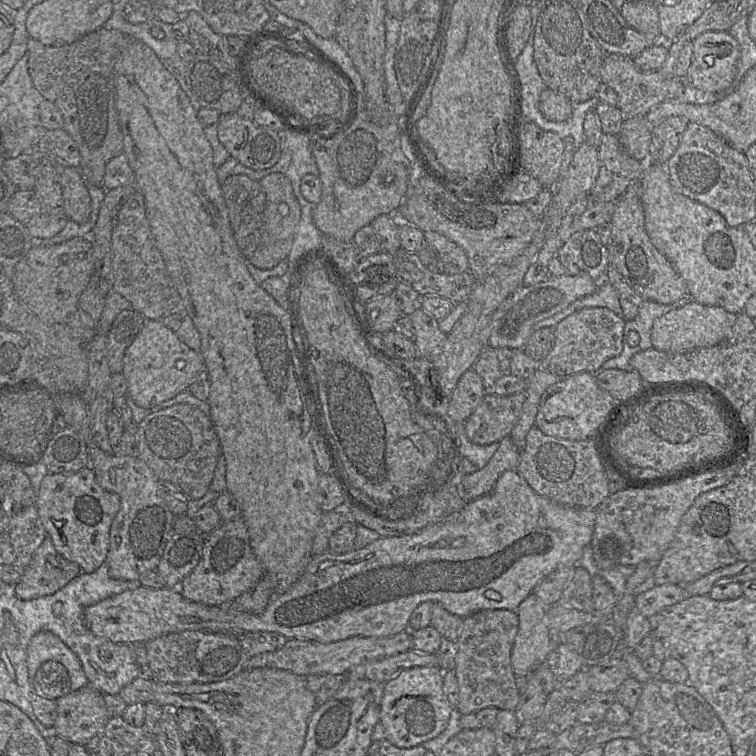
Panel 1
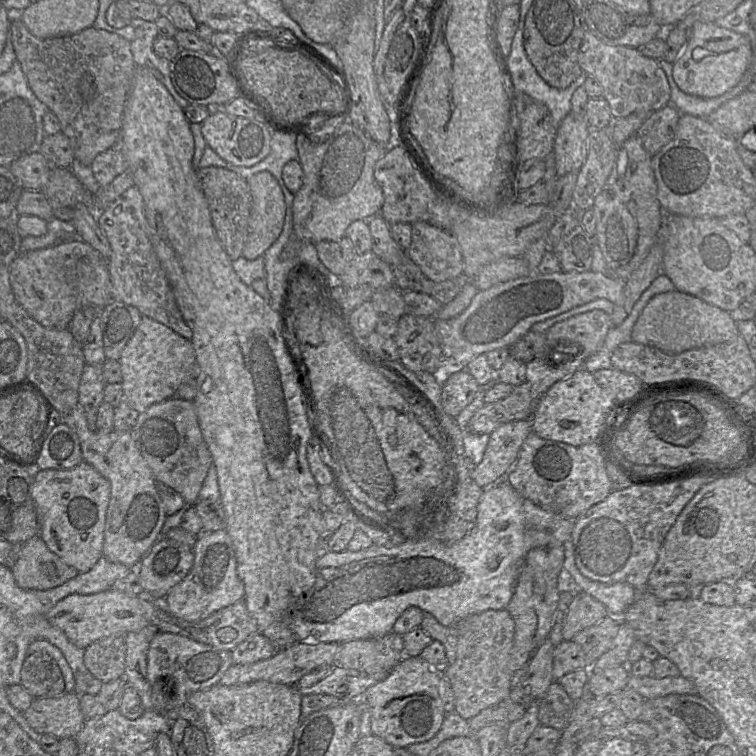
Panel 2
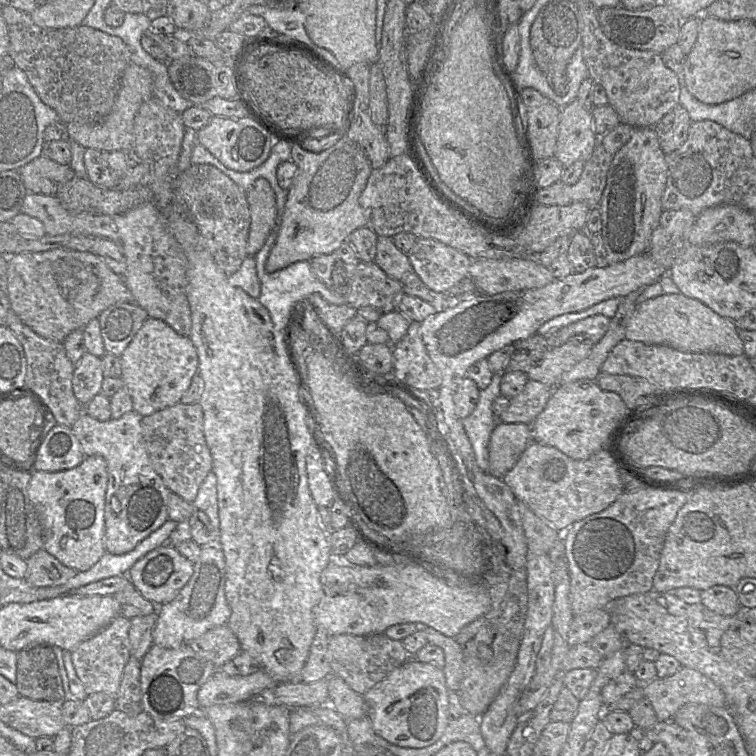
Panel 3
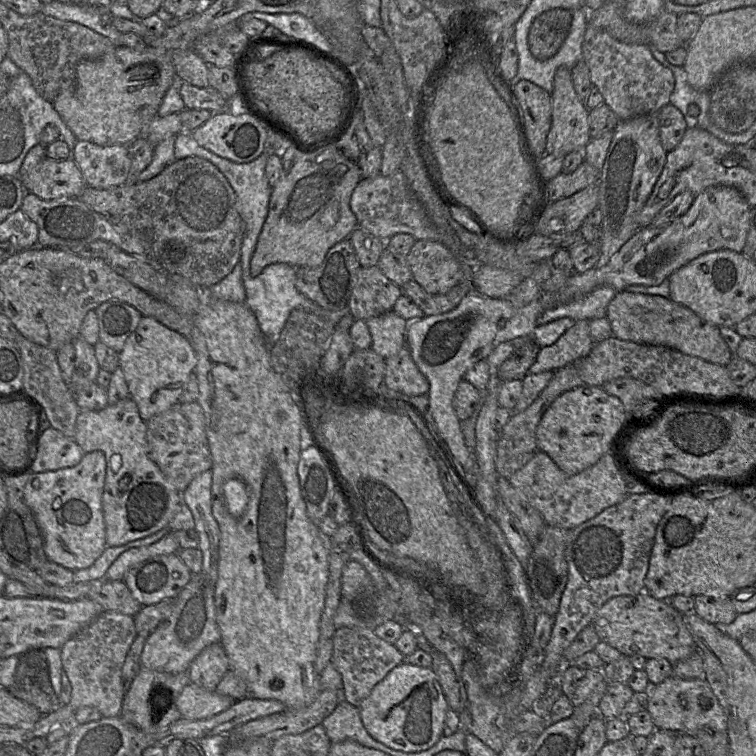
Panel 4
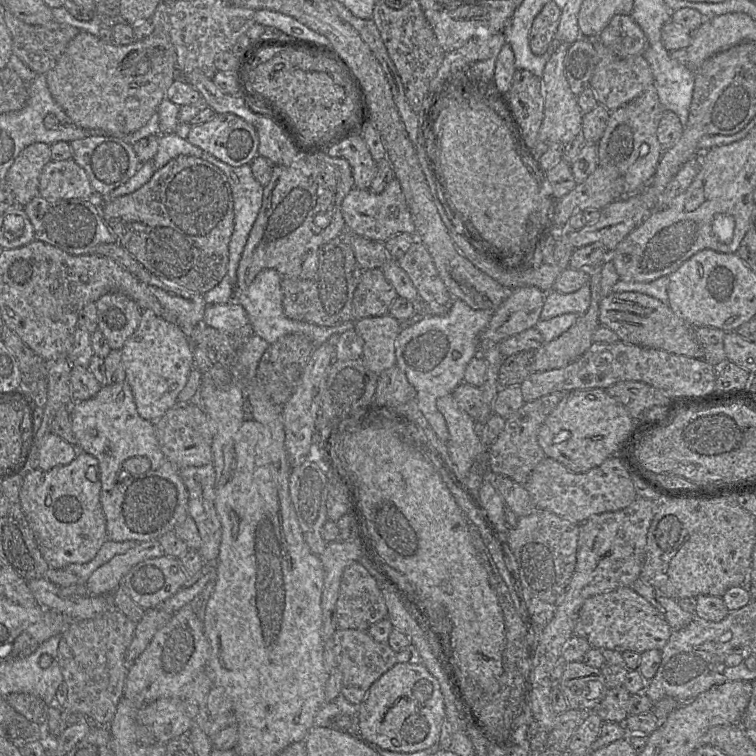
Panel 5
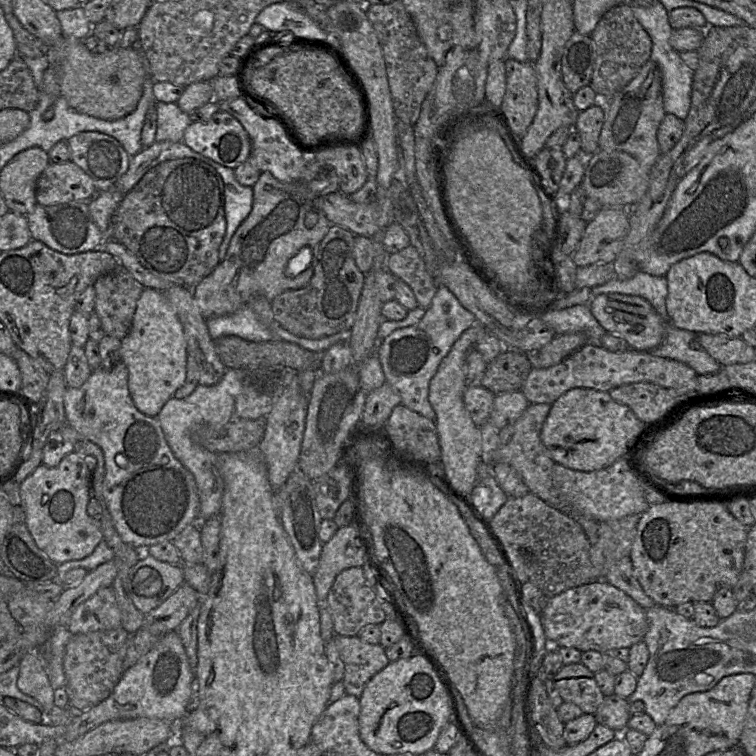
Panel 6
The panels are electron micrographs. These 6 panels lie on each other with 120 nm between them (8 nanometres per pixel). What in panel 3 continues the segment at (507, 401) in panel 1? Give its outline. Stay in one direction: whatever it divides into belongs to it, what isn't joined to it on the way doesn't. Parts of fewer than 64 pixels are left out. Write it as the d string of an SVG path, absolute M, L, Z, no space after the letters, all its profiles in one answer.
M528 379L524 389L510 399L509 406L497 417L497 421L531 425L544 410L553 389L542 382Z

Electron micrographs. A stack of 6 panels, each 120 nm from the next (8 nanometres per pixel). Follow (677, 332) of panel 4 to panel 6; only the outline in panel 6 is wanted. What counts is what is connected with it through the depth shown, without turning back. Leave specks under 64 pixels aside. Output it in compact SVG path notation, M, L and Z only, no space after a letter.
M600 294L592 296L589 309L600 326L607 332L623 338L629 349L650 351L658 347L666 333L666 322L652 305L639 296Z

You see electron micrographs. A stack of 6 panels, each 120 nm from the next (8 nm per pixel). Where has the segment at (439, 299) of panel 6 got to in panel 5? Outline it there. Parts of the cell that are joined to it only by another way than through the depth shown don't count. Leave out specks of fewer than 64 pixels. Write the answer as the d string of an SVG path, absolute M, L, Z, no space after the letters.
M451 299L451 304L447 314L425 316L402 329L395 340L396 365L416 389L415 400L419 410L444 443L449 439L449 432L436 402L440 397L453 393L463 382L467 364L481 352L479 335L488 326L494 313L489 309L473 309L460 299Z

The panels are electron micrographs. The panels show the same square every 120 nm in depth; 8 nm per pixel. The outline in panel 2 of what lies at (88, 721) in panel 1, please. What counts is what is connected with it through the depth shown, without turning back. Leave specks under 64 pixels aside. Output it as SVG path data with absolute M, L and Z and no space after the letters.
M66 692L60 697L34 698L29 708L21 712L37 733L59 739L74 739L86 720L75 692Z

